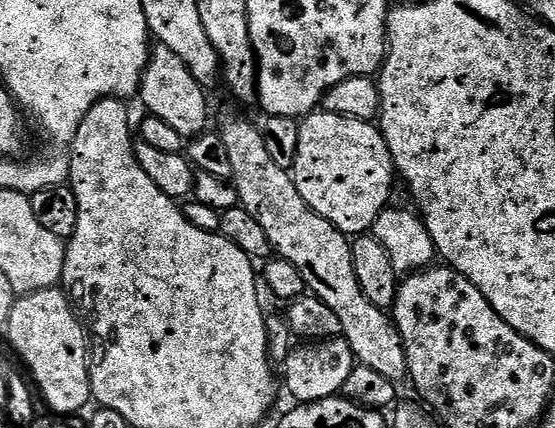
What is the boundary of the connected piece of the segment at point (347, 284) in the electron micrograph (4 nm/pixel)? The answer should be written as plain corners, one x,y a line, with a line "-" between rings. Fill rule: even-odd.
227,115
220,121
217,133
221,137
221,141
225,141
225,150
229,152
229,162
233,165
230,182
234,183
235,188
239,190
239,202
253,217
253,221
257,221
257,225
261,225
261,229
265,229
265,237
269,237
272,252
278,258
289,261
289,265
294,265
297,268
297,273
301,273
307,291
314,298
329,305
329,309
333,309
333,313
337,313
337,321
341,321
343,330
342,338
346,339
347,344
351,347
351,352
362,366
381,373
381,377
389,377
396,381
406,380
408,378
407,358
399,331
395,327
395,320
388,312
377,309
377,305
373,305
369,301
369,297
365,297
365,293
361,293
361,285
357,285
357,273
353,273
351,239
334,227
332,223
325,221
325,217
321,217
313,209
309,209
305,197
301,197
301,193
297,193
297,185
292,172
281,168
269,157
269,152
265,149
263,132
258,126
254,127
249,120
242,119
239,115

